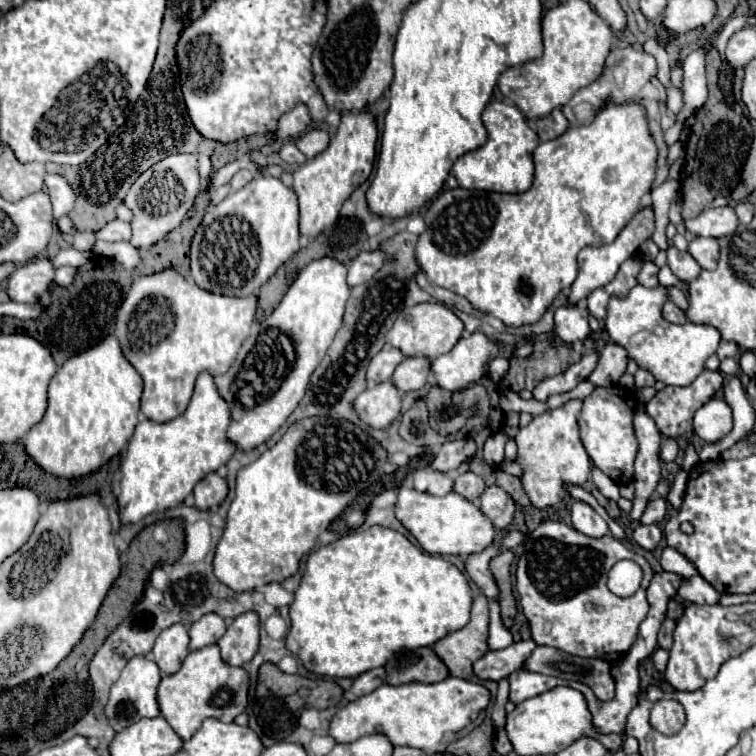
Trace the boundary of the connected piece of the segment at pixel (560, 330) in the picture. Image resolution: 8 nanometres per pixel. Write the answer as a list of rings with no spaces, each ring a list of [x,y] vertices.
[[[561,306],[555,310],[555,334],[567,342],[583,342],[589,338],[591,328],[587,322],[587,310],[581,310],[579,306]]]

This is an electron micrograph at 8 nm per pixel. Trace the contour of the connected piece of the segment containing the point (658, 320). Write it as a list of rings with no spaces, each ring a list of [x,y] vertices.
[[[637,284],[635,288],[631,288],[627,298],[609,300],[605,332],[609,334],[611,342],[627,350],[629,360],[635,360],[639,368],[647,368],[647,372],[651,372],[655,380],[661,380],[669,386],[687,386],[699,376],[699,372],[703,372],[705,360],[717,350],[721,336],[713,326],[701,326],[693,322],[677,326],[663,320],[661,308],[665,302],[665,286],[645,288]]]

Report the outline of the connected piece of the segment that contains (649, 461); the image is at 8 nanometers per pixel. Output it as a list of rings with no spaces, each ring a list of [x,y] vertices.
[[[637,412],[633,418],[635,436],[639,442],[639,452],[635,460],[635,500],[629,516],[633,520],[640,520],[643,515],[649,498],[653,494],[653,488],[657,486],[661,478],[661,464],[659,464],[659,446],[661,446],[661,432],[657,430],[655,422],[643,414]]]

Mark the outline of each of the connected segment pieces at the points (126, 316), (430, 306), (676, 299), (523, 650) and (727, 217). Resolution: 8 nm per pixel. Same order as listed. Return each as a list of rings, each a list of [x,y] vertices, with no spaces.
[[[167,268],[151,276],[139,276],[133,282],[131,290],[127,292],[127,298],[123,300],[117,312],[115,336],[121,342],[123,354],[135,366],[135,370],[141,374],[145,382],[145,390],[141,396],[143,414],[153,422],[169,422],[179,414],[183,414],[193,396],[193,386],[199,372],[211,370],[213,376],[219,376],[227,372],[227,368],[231,368],[243,340],[251,332],[251,324],[255,322],[255,312],[257,312],[255,294],[247,298],[219,296],[207,292],[205,288],[199,288],[195,282],[183,278],[173,268]]]
[[[423,302],[399,312],[393,328],[387,332],[385,342],[393,348],[399,348],[405,358],[427,356],[429,360],[433,360],[441,354],[447,354],[461,338],[461,332],[463,332],[463,322],[447,306],[437,302]]]
[[[667,287],[667,290],[669,293],[669,300],[685,311],[689,306],[686,295],[677,287]]]
[[[533,639],[521,640],[511,644],[509,648],[503,650],[495,650],[495,652],[487,652],[485,656],[481,656],[475,664],[473,664],[473,672],[477,678],[481,680],[503,680],[507,678],[511,672],[519,670],[525,662],[525,658],[531,654],[531,650],[537,644]]]
[[[731,206],[707,208],[697,218],[685,220],[685,226],[689,232],[693,232],[695,236],[711,236],[711,238],[729,236],[731,232],[735,232],[737,224],[739,220]]]

